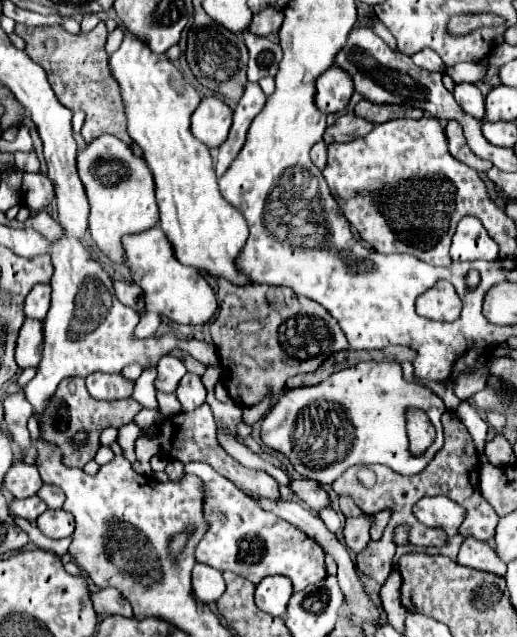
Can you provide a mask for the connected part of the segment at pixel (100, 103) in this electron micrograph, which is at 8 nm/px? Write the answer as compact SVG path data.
M102 21L90 33L78 33L78 35L72 35L62 27L28 27L28 25L16 25L16 35L20 35L26 41L28 57L36 61L40 67L44 67L44 71L48 73L48 81L58 101L70 111L86 113L80 131L86 145L104 133L110 133L122 139L126 145L132 145L132 139L126 133L126 115L120 99L120 87L112 79L108 69L108 55L104 51L108 31Z

